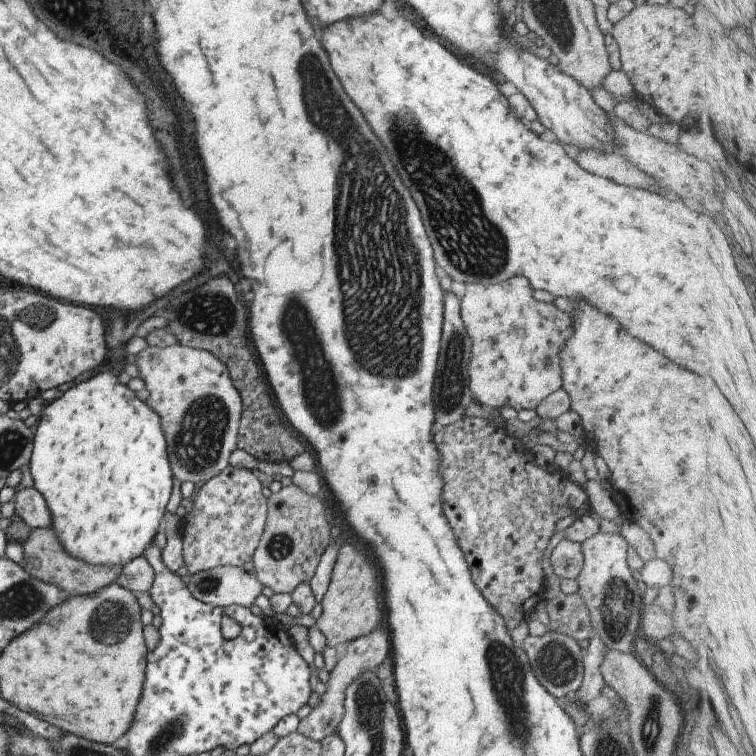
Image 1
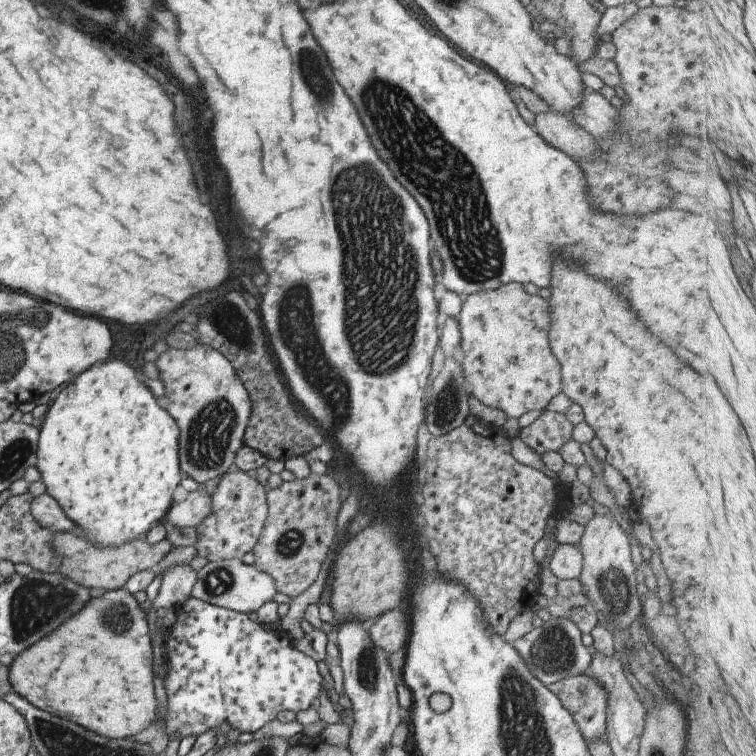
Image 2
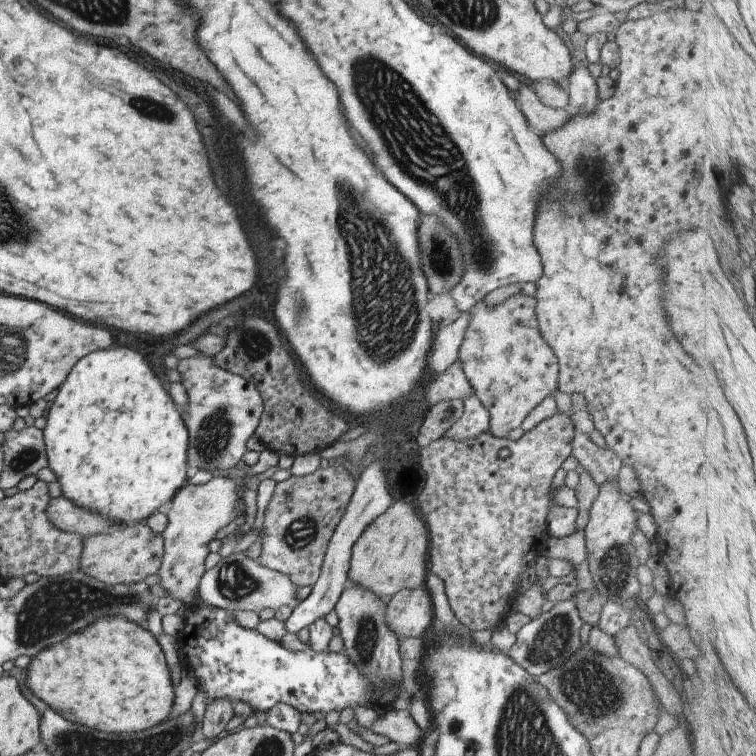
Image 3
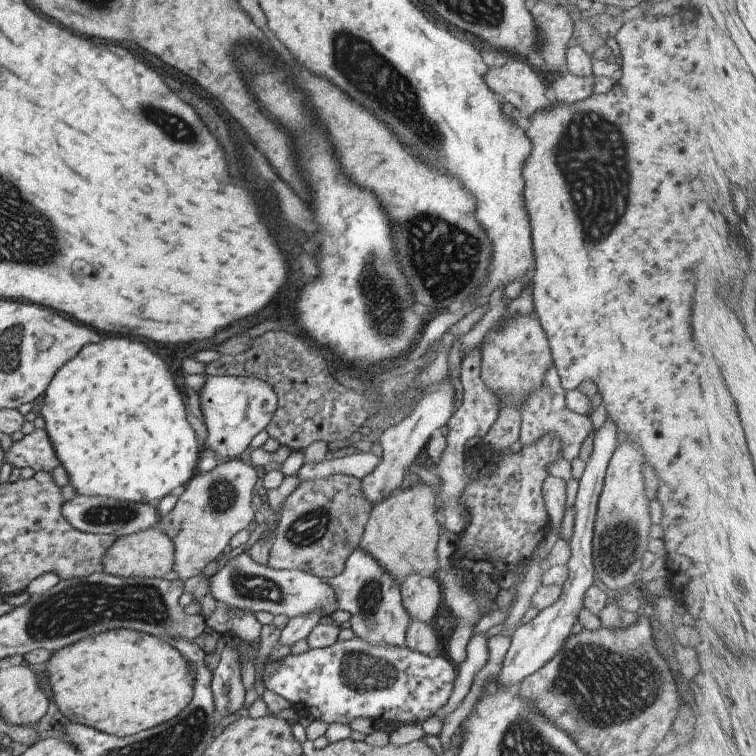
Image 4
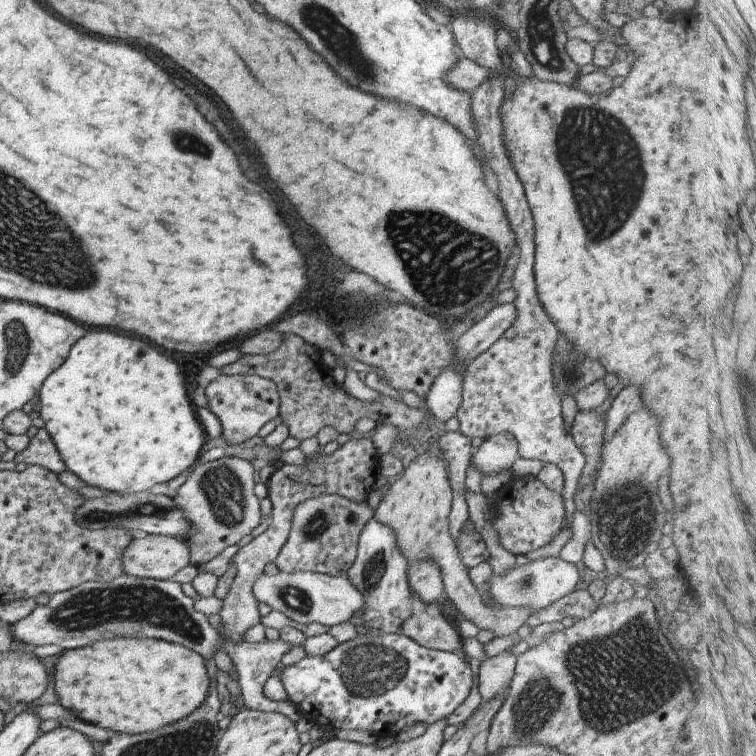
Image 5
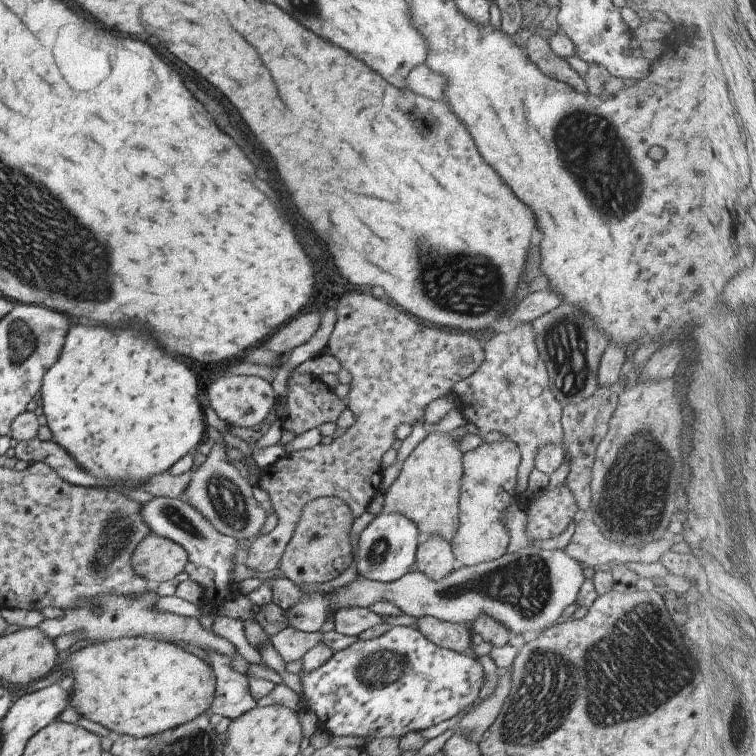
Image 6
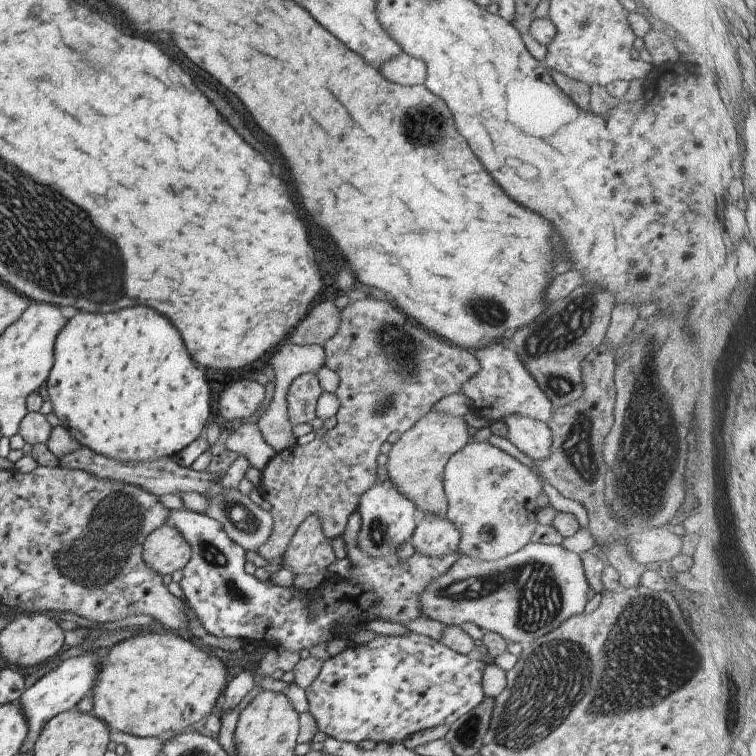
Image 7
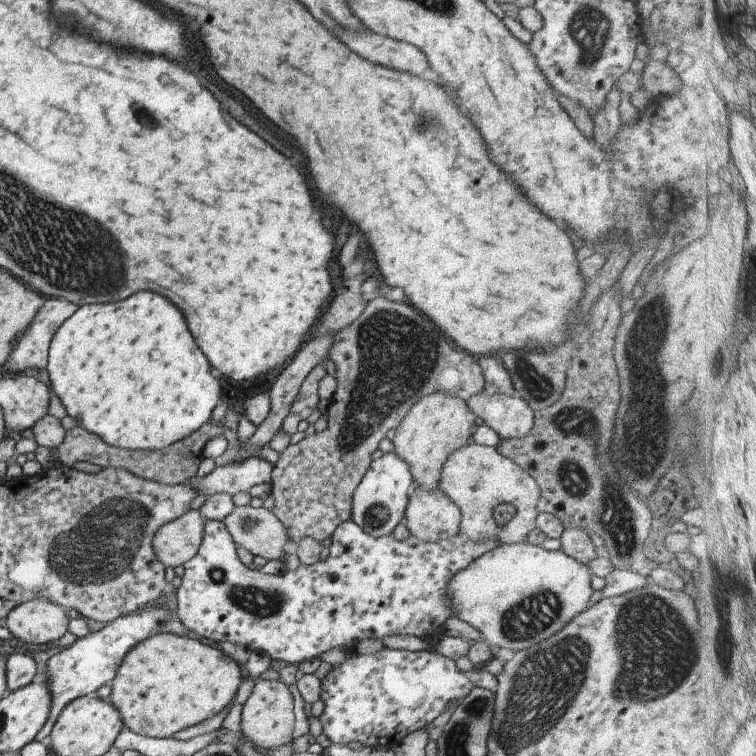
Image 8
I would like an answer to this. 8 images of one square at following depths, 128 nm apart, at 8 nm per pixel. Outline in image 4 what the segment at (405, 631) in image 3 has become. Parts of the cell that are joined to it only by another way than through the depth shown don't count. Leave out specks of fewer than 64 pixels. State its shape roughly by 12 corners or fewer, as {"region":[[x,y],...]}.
{"region":[[413,574],[400,584],[412,616],[426,623],[440,606],[440,582]]}

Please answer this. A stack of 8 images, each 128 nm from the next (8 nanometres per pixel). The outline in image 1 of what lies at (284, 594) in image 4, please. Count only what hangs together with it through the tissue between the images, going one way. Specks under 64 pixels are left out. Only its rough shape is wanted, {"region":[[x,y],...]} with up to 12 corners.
{"region":[[244,567],[191,574],[195,599],[250,608],[265,587]]}

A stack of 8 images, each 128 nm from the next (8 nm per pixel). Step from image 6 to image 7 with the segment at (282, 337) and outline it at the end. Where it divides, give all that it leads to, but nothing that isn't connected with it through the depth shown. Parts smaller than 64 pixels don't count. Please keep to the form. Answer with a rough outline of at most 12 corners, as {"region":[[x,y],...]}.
{"region":[[314,306],[290,338],[323,345],[337,332],[340,308]]}

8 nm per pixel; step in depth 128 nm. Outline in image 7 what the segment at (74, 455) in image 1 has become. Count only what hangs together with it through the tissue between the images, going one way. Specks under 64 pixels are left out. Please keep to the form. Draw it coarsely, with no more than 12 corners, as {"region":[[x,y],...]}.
{"region":[[146,306],[78,312],[46,387],[87,448],[177,459],[212,388]]}

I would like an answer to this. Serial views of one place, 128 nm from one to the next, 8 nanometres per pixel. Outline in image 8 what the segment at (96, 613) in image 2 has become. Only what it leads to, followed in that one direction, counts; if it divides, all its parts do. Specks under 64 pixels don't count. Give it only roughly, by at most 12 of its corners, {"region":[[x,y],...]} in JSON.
{"region":[[160,632],[132,648],[108,701],[166,739],[236,701],[238,662]]}

